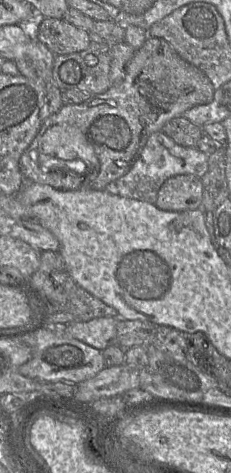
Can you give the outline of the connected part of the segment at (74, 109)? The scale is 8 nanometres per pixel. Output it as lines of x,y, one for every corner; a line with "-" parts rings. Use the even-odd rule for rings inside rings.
149,37
143,46
135,51
127,64
125,77
119,85
112,85
106,92
91,96
83,103
62,105
58,112
42,121
34,140
20,157
21,173
26,182
48,185
59,190
70,191
80,188
105,190
109,183
122,177
130,170
151,134
162,131
167,121
182,117
190,108
212,102
214,93
213,84
200,69
181,58
165,40
-
56,125
69,125
81,131
98,157
99,166
95,172
91,172
87,176
78,176
64,169
48,170
41,165
38,146
44,133

